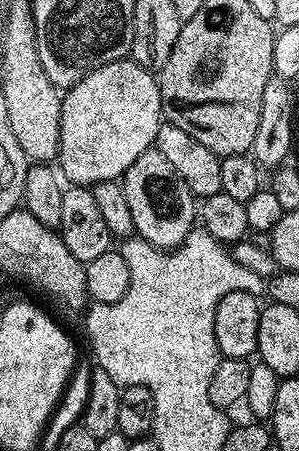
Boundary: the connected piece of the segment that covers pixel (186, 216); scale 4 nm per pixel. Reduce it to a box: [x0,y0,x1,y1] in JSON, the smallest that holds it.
[121,150,197,249]

